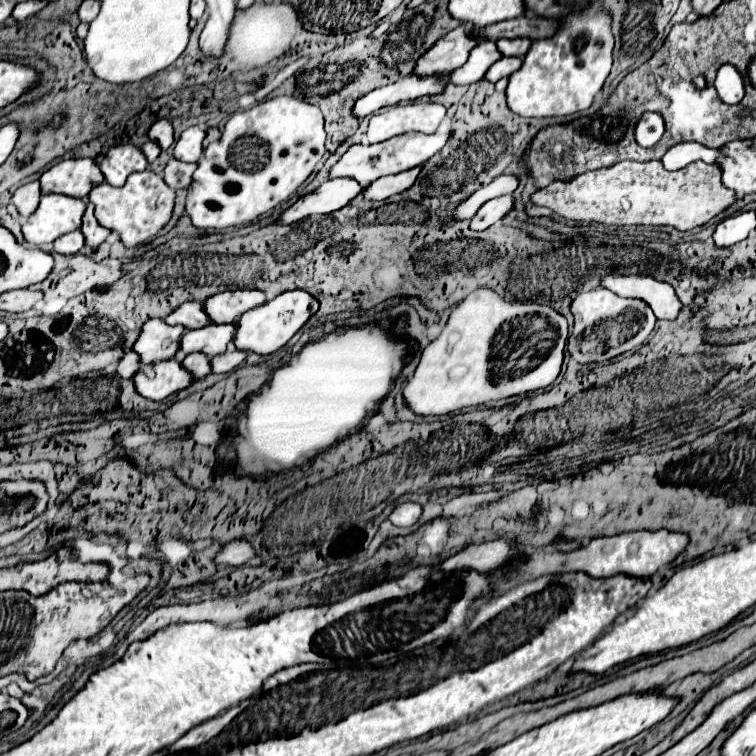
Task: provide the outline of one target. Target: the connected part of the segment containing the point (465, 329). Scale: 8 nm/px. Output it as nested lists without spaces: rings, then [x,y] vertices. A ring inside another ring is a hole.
[[[476,289],[450,313],[442,333],[422,351],[420,363],[404,387],[404,401],[416,415],[430,417],[546,389],[560,373],[566,339],[568,323],[552,307],[538,303],[510,303],[490,289]]]

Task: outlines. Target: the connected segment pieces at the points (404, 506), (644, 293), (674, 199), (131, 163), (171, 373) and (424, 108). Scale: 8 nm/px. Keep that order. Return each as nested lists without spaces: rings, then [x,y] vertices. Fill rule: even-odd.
[[[400,503],[390,513],[390,521],[398,527],[412,527],[418,523],[418,517],[422,513],[422,507],[418,503]]]
[[[606,273],[600,277],[600,287],[610,289],[620,297],[642,299],[656,313],[656,319],[676,319],[682,303],[676,297],[674,289],[650,275],[624,275],[624,273]]]
[[[620,161],[608,169],[586,171],[572,181],[554,181],[548,187],[536,191],[532,195],[532,201],[550,207],[566,219],[576,221],[596,221],[602,225],[670,225],[678,231],[688,231],[706,225],[712,217],[730,207],[736,201],[736,193],[720,183],[720,169],[716,165],[704,165],[702,161],[694,161],[680,171],[666,171],[660,161]]]
[[[134,145],[112,147],[106,153],[104,161],[100,163],[100,171],[102,171],[106,183],[114,185],[114,187],[124,185],[124,181],[128,179],[130,173],[144,171],[144,169],[148,169],[148,161],[146,161],[144,153]]]
[[[176,359],[156,363],[152,379],[148,379],[142,371],[134,377],[138,393],[152,399],[152,401],[162,401],[168,395],[186,389],[194,381],[196,379],[192,377],[192,373],[188,373]]]
[[[404,103],[388,107],[372,115],[368,125],[368,143],[380,143],[408,131],[434,133],[444,115],[446,109],[438,103]]]

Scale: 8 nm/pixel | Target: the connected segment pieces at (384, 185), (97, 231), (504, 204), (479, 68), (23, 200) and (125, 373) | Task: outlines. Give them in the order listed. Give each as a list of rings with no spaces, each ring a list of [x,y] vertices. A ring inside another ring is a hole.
[[[422,165],[414,167],[414,169],[408,169],[404,173],[398,173],[398,175],[388,175],[388,177],[380,177],[378,181],[370,183],[366,189],[364,189],[364,197],[366,199],[374,199],[374,201],[384,201],[388,199],[390,195],[396,195],[396,193],[402,193],[406,189],[410,189],[420,173]]]
[[[88,205],[86,211],[84,211],[84,221],[82,221],[82,233],[86,237],[86,245],[90,247],[98,247],[100,243],[106,241],[106,237],[110,235],[110,231],[106,227],[102,227],[96,217],[94,217],[94,207]]]
[[[512,195],[496,197],[496,199],[484,203],[484,205],[478,209],[478,213],[474,215],[474,219],[472,219],[472,223],[470,223],[470,229],[474,229],[474,231],[484,231],[484,229],[488,229],[490,225],[498,223],[498,221],[512,209],[512,205],[514,205],[514,197],[512,197]]]
[[[482,41],[482,43],[478,43],[478,45],[472,49],[468,61],[466,61],[462,67],[454,69],[454,71],[448,75],[448,79],[450,79],[450,83],[454,83],[454,85],[470,85],[470,83],[476,83],[476,81],[480,81],[480,79],[484,77],[484,73],[486,73],[500,57],[502,57],[502,53],[496,49],[496,43],[494,43],[494,41]]]
[[[38,181],[18,187],[16,193],[12,195],[12,203],[16,205],[16,209],[22,217],[30,217],[36,211],[38,201],[40,201],[40,183]]]
[[[136,351],[126,353],[118,365],[118,375],[124,379],[132,379],[138,371],[140,371],[140,355],[136,355]]]

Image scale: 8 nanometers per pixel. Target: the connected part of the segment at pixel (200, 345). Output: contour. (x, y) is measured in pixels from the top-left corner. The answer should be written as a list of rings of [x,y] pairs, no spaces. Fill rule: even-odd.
[[[210,323],[202,329],[196,331],[188,331],[182,341],[180,341],[180,351],[184,355],[200,351],[206,353],[208,357],[220,355],[228,349],[228,343],[234,339],[234,331],[236,331],[238,323],[228,323],[228,325],[218,325],[218,323]]]

